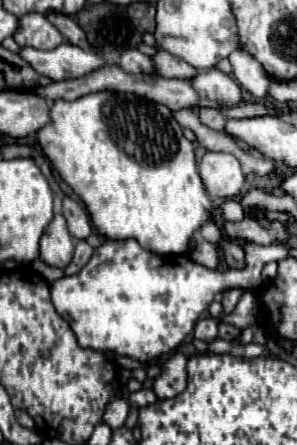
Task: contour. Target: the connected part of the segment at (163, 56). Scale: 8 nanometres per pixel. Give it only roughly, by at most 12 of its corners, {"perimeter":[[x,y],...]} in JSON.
{"perimeter":[[165,51],[153,57],[159,75],[167,79],[193,79],[193,65]]}

